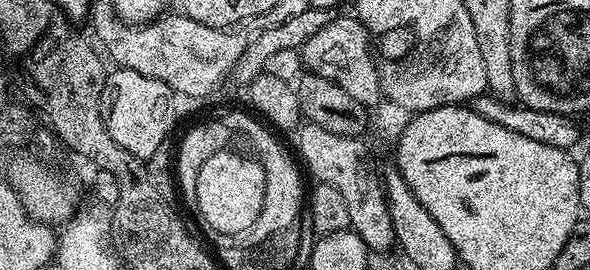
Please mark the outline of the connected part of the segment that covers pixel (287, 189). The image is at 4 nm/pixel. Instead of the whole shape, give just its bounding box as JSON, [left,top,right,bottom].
[220,110,306,244]

